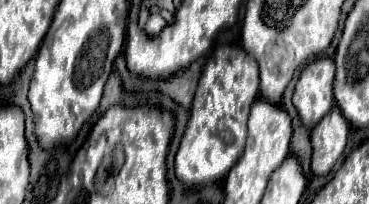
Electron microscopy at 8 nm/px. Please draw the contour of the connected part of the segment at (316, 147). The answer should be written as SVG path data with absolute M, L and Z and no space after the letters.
M338 106L330 110L312 130L312 160L310 160L310 172L316 176L326 176L340 154L344 152L346 140L348 140L348 122L344 120Z

